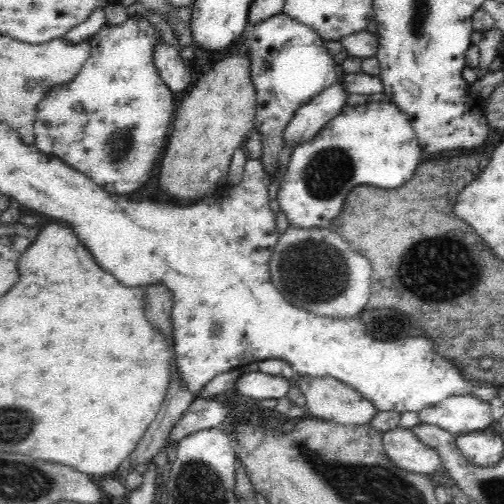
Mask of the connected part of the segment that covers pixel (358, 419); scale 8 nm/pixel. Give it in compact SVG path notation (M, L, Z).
M302 376L296 380L298 387L306 397L307 416L323 421L345 425L366 425L370 417L378 410L357 390L334 379L332 376Z

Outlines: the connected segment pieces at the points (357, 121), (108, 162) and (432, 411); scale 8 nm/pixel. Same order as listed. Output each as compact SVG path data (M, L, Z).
M372 101L360 105L346 105L344 111L325 124L317 135L293 150L291 161L278 188L276 200L288 224L294 228L328 228L332 220L342 214L342 206L350 190L358 184L372 184L378 188L396 188L412 180L422 161L422 147L418 135L406 113L390 101Z
M141 11L132 20L138 32L136 36L128 34L130 40L124 40L124 28L120 30L120 26L116 28L108 22L93 34L88 40L91 55L74 80L64 86L54 86L38 104L34 116L35 150L58 157L106 192L116 195L132 192L150 178L160 158L158 150L164 146L164 134L170 126L168 120L174 114L173 92L164 84L154 64L154 49L163 44L162 35Z
M470 395L450 396L417 413L420 423L438 425L455 435L487 430L493 421L489 403Z

